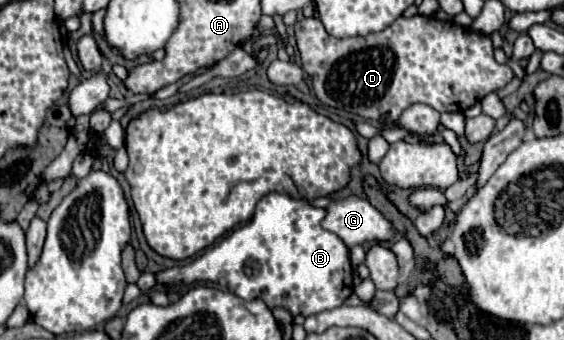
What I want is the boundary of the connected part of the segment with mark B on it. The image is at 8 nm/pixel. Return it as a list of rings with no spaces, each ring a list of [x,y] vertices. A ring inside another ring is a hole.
[[[267,194],[259,200],[249,224],[233,230],[219,244],[203,252],[185,266],[167,268],[155,274],[159,286],[213,282],[227,286],[243,300],[261,300],[269,310],[285,308],[291,316],[319,314],[341,306],[353,292],[353,270],[349,250],[341,238],[321,228],[325,210],[313,208],[307,200],[295,200],[285,194]]]

